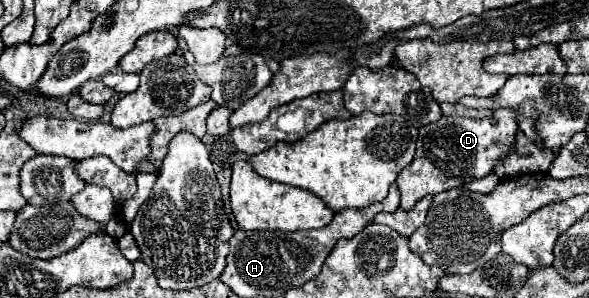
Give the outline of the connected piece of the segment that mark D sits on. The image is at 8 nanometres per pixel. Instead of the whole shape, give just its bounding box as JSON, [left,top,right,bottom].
[397,108,519,210]

